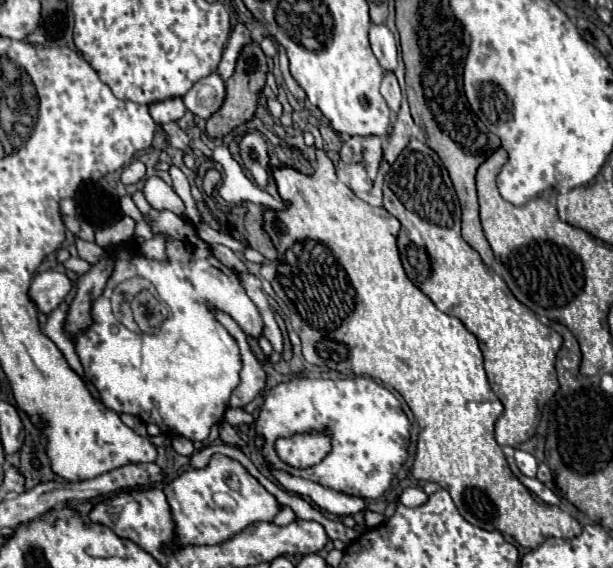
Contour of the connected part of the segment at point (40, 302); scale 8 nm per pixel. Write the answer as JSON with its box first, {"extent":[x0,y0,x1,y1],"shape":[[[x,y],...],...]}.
{"extent":[28,271,72,313],"shape":[[[46,271],[34,275],[28,289],[28,297],[40,313],[50,313],[60,305],[60,301],[64,301],[70,287],[72,281],[66,277],[66,273]]]}

